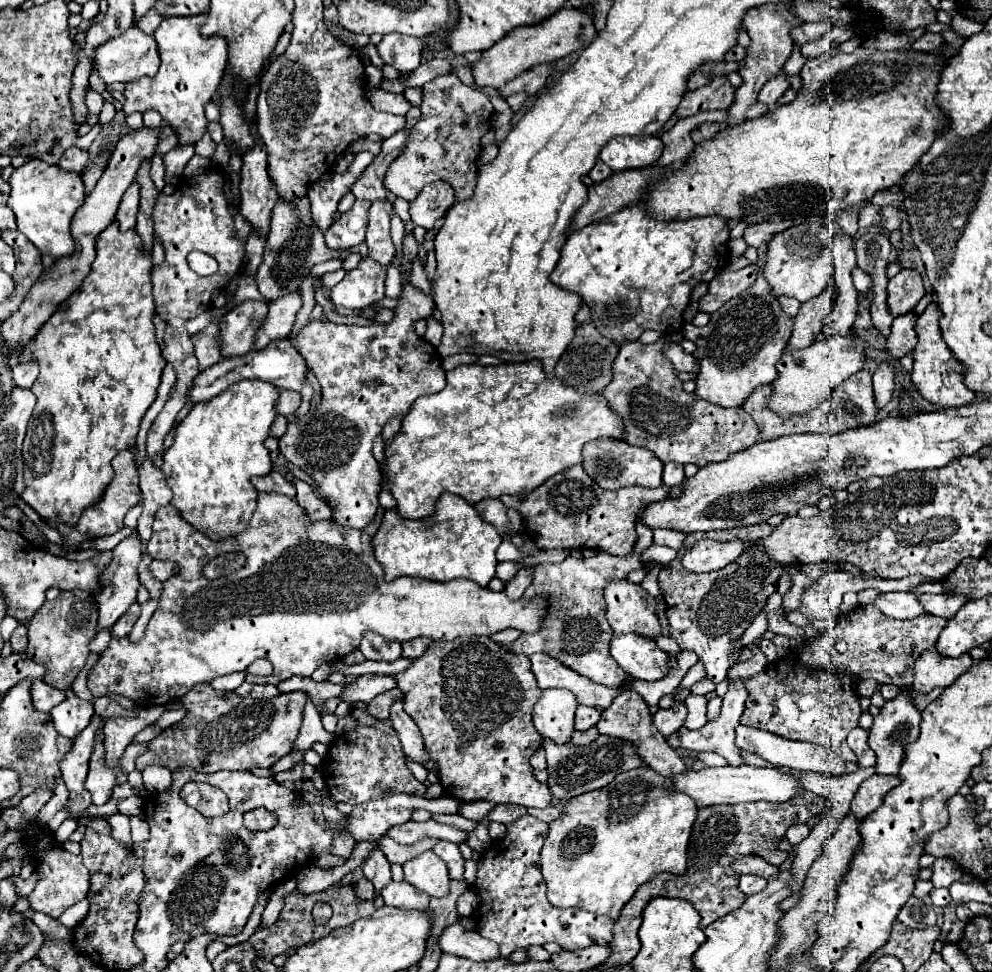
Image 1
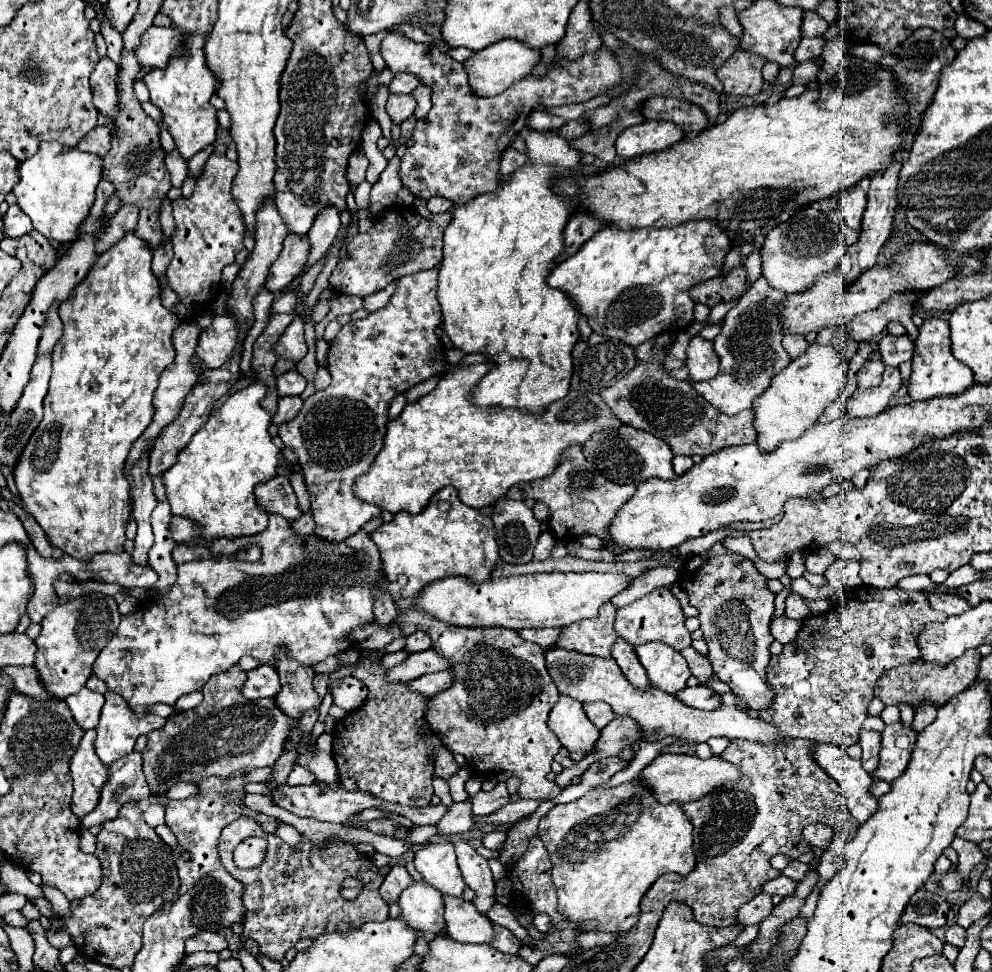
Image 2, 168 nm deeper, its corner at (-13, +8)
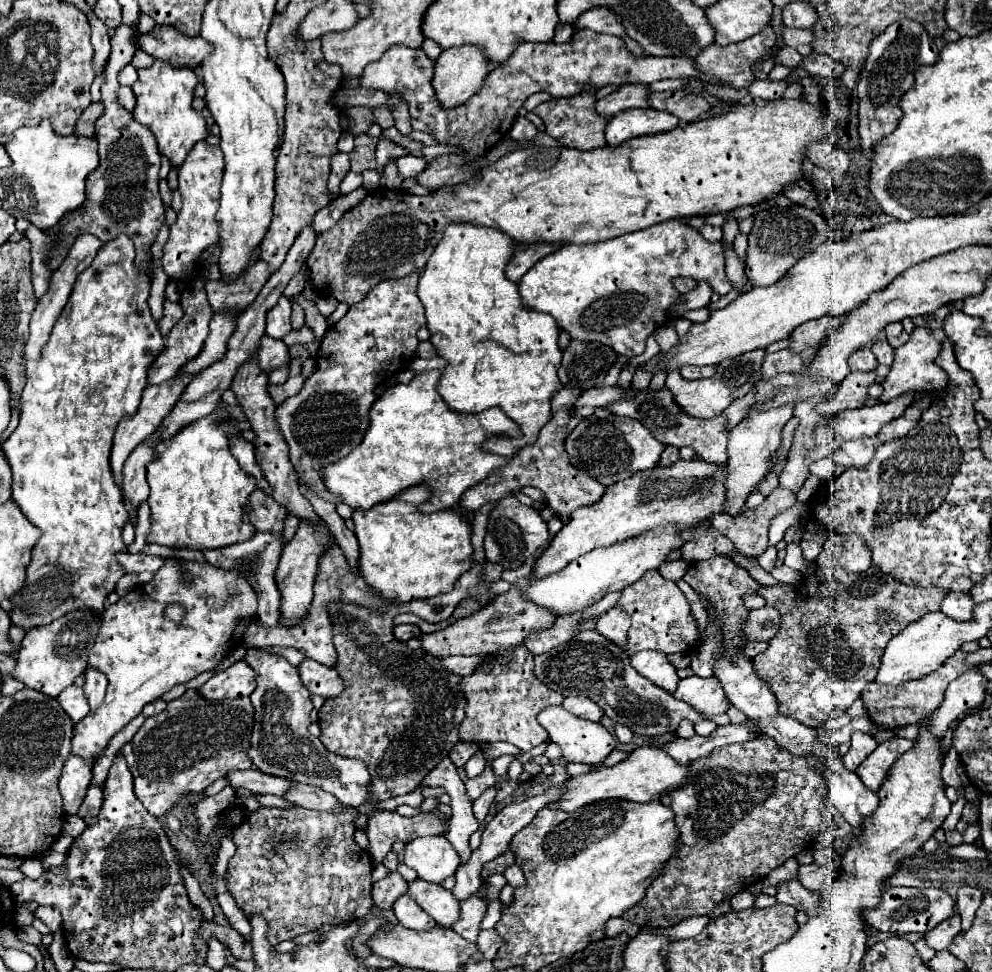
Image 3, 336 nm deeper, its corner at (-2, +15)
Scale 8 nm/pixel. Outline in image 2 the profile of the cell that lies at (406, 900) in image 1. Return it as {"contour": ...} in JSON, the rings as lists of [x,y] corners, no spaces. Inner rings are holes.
{"contour":[[[415,882],[399,898],[401,916],[409,928],[439,934],[445,928],[443,894],[427,882]]]}

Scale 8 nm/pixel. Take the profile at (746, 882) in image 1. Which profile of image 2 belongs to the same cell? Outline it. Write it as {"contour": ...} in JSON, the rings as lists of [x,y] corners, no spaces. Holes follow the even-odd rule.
{"contour":[[[779,876],[775,880],[769,880],[763,886],[763,892],[767,892],[767,894],[779,894],[779,896],[785,898],[785,896],[791,896],[795,892],[795,888],[797,888],[797,882],[795,880],[787,878],[787,876]]]}

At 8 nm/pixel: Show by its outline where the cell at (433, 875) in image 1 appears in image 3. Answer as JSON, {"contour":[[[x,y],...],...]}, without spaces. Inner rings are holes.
{"contour":[[[438,835],[420,837],[406,843],[404,863],[418,873],[418,879],[428,883],[442,883],[446,877],[456,873],[460,857],[448,839]]]}

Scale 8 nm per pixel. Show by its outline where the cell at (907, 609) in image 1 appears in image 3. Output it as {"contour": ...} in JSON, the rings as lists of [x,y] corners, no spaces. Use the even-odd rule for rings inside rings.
{"contour":[[[948,593],[948,597],[942,599],[940,611],[952,619],[968,619],[972,617],[974,601],[968,593]]]}

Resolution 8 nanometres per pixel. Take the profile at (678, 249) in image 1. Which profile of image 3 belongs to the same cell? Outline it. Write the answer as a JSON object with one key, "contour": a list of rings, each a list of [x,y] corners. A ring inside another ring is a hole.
{"contour":[[[682,219],[664,221],[648,229],[640,229],[616,239],[584,243],[584,245],[562,245],[556,253],[540,259],[522,279],[520,279],[520,297],[524,305],[534,311],[550,313],[560,329],[566,329],[572,339],[580,341],[600,341],[610,345],[616,353],[626,357],[636,357],[644,353],[644,339],[666,325],[668,309],[676,303],[678,291],[672,285],[672,279],[678,275],[692,277],[696,281],[708,281],[718,295],[726,295],[732,289],[724,273],[724,247],[722,243],[712,243],[700,235],[700,231],[686,225]]]}

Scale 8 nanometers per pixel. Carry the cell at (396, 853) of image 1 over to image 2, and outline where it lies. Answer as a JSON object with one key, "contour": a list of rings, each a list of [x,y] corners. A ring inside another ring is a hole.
{"contour":[[[471,802],[453,804],[449,808],[447,816],[443,816],[441,822],[437,824],[439,834],[443,834],[443,836],[453,836],[453,834],[469,832],[471,826],[473,826],[473,820],[471,820]]]}

